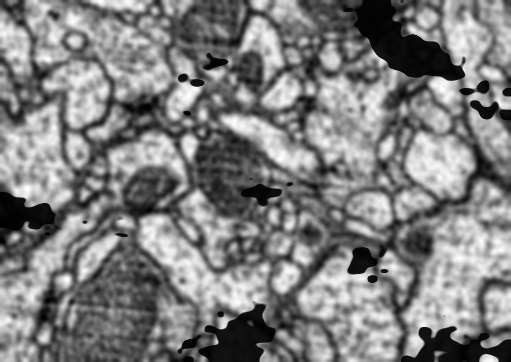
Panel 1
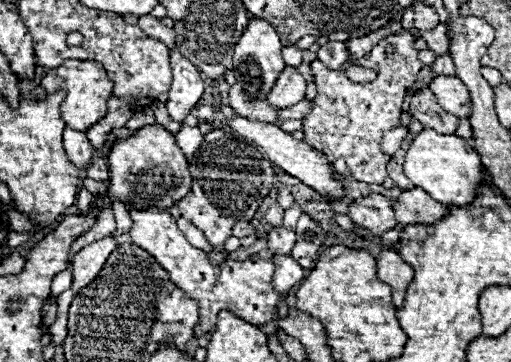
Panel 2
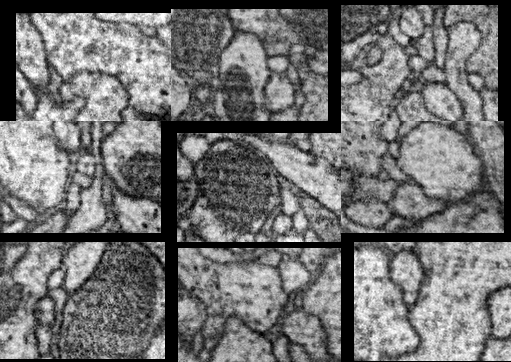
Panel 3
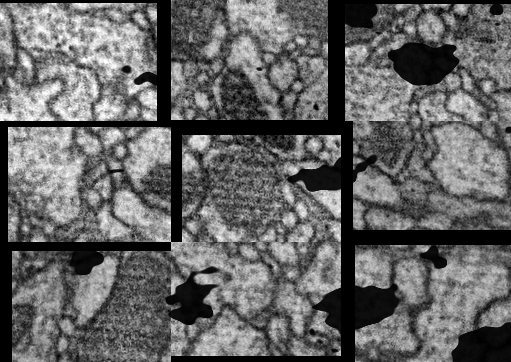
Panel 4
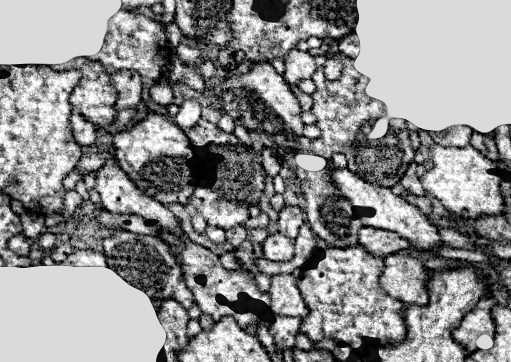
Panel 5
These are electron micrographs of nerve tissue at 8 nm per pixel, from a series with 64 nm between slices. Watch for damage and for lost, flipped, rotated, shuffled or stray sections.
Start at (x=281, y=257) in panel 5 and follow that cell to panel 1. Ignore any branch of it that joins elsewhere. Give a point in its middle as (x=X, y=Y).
(x=288, y=276)

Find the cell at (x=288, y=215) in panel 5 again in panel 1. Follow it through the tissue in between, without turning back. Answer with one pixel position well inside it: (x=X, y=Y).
(x=280, y=244)

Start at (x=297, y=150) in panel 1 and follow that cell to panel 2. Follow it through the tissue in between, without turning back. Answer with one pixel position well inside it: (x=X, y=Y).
(x=295, y=157)

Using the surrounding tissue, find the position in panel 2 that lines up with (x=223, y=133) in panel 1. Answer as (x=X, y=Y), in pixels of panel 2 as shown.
(x=223, y=133)

